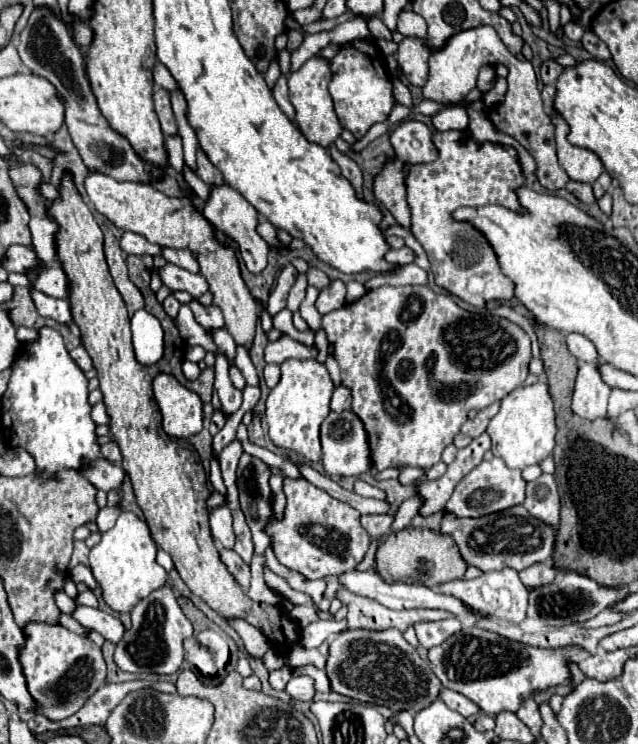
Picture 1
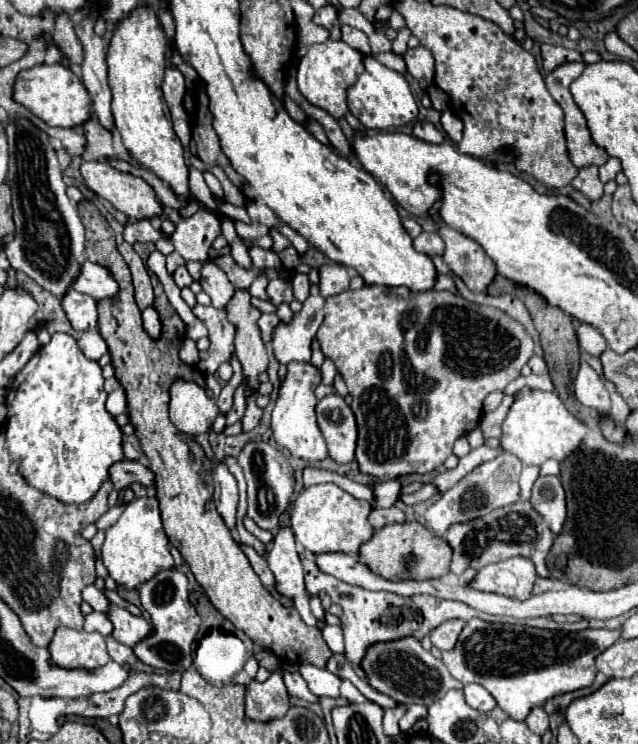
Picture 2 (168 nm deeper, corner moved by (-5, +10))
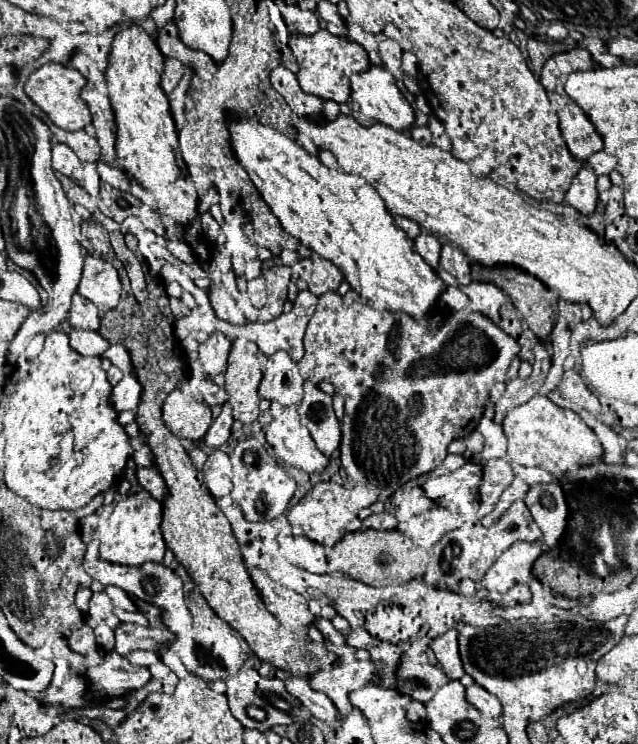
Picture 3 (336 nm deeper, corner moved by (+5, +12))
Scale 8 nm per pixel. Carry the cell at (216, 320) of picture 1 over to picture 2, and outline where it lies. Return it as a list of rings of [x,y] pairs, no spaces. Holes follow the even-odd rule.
[[[196,304],[192,308],[194,316],[198,316],[206,328],[208,328],[208,338],[210,338],[210,348],[208,348],[208,358],[198,362],[198,368],[204,374],[214,374],[218,364],[230,362],[230,356],[234,354],[234,326],[226,318],[224,310],[218,310],[214,306],[202,306]]]

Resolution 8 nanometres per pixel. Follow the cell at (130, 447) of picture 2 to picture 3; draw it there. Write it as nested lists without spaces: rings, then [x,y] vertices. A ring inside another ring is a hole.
[[[144,444],[140,450],[132,452],[132,460],[136,466],[150,466],[152,464],[152,456],[150,456],[150,448]]]

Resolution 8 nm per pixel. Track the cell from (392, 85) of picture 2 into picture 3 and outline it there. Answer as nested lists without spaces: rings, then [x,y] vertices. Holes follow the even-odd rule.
[[[370,64],[364,72],[358,72],[350,78],[350,94],[348,94],[348,104],[356,104],[358,112],[364,116],[382,122],[394,130],[408,130],[414,122],[414,114],[410,104],[404,100],[396,78],[382,66]]]

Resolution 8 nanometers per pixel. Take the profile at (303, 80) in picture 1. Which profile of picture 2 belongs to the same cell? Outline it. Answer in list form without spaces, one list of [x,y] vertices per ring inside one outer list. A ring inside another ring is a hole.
[[[326,40],[322,44],[312,44],[306,52],[306,56],[300,60],[296,82],[300,94],[312,104],[322,110],[326,110],[336,120],[344,118],[348,112],[346,106],[346,88],[356,82],[356,78],[364,72],[362,66],[362,54],[342,40]]]

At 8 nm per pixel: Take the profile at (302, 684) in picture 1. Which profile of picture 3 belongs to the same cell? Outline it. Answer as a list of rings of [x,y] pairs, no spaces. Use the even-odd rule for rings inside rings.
[[[354,660],[348,664],[324,666],[308,680],[314,690],[324,692],[334,702],[338,712],[342,716],[346,716],[348,712],[352,712],[352,704],[350,704],[348,696],[354,690],[358,690],[360,686],[376,682],[376,668],[374,668],[374,662],[370,662],[370,660],[366,660],[366,662]]]

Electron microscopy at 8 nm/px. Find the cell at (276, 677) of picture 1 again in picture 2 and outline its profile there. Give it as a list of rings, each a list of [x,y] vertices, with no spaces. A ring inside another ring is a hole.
[[[286,670],[286,672],[282,672],[282,678],[284,678],[286,688],[288,688],[288,692],[290,692],[292,696],[302,698],[302,700],[306,700],[306,702],[318,702],[318,696],[314,696],[314,694],[308,690],[304,678],[302,678],[298,672],[288,672],[288,670]]]

